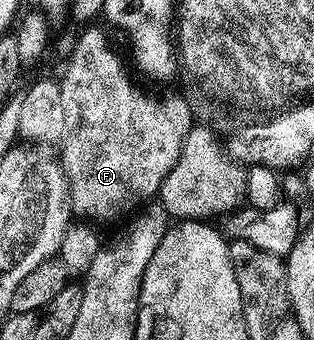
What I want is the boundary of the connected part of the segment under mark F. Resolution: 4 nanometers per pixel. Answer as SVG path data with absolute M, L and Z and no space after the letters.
M97 24L86 25L82 30L85 31L78 36L77 43L69 54L65 75L60 75L59 78L63 113L67 115L67 128L59 157L69 181L72 213L78 219L102 224L101 222L113 222L124 214L132 215L138 208L158 197L167 172L171 172L171 168L175 168L175 160L179 160L183 140L195 125L195 118L183 95L148 94L147 91L140 90L133 83L124 60L113 51L108 36Z

